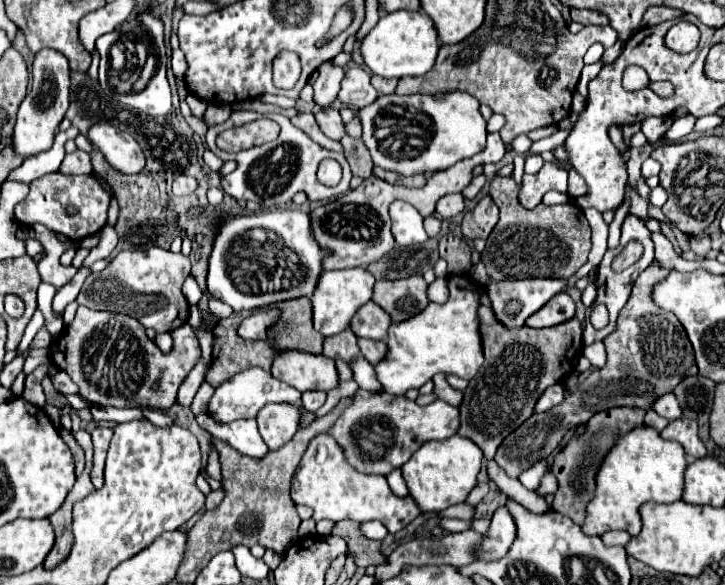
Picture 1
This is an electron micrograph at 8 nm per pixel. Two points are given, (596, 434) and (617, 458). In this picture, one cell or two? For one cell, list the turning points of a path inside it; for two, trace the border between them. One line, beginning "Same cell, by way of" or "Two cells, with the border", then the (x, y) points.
Two cells, with the border (594, 490), (595, 474), (606, 453), (610, 452), (611, 446), (616, 442), (618, 435), (623, 435), (641, 425)

